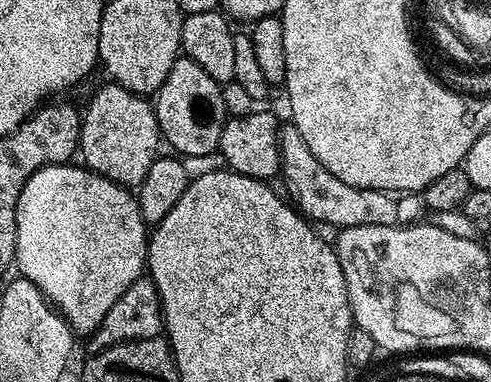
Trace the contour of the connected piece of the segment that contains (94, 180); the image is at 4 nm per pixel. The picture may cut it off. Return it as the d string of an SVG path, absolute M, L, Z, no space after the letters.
M74 165L45 166L35 172L24 184L24 188L20 192L20 200L18 201L16 267L18 266L17 273L31 281L43 293L50 305L69 322L73 331L79 335L86 333L86 335L89 335L97 330L99 324L104 320L104 316L108 316L108 308L112 308L112 304L116 304L116 300L120 300L120 296L124 296L124 292L128 292L128 288L132 288L132 284L137 278L143 277L144 271L148 266L148 223L142 219L137 197L127 187L117 186L112 180L95 174L92 170L87 170L85 165Z

